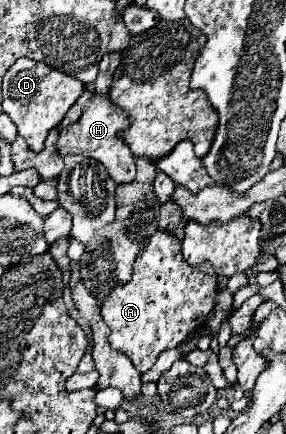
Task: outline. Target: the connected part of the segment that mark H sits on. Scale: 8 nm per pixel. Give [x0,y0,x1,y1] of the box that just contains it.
[58,93,136,183]

